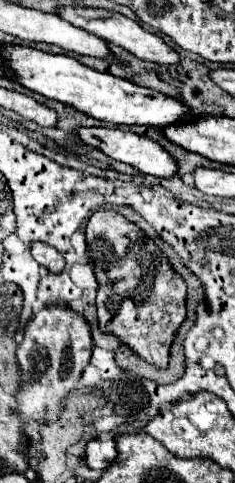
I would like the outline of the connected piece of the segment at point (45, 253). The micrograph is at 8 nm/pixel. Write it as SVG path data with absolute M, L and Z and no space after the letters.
M33 242L33 244L31 244L31 254L33 254L33 258L35 258L41 266L45 266L45 268L47 268L49 272L53 272L53 274L63 272L63 268L65 268L63 256L61 256L53 246L49 246L49 244Z

